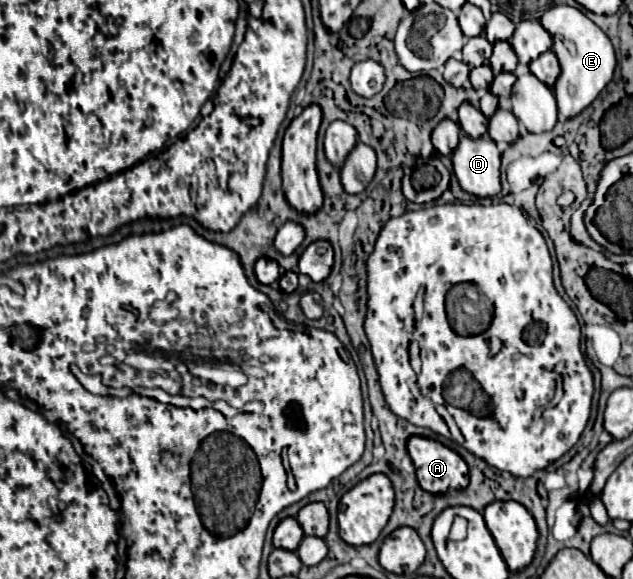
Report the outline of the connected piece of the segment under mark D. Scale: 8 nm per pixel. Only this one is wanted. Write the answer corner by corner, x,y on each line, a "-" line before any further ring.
489,134
477,140
463,136
451,160
465,192
479,198
493,198
501,192
501,154

